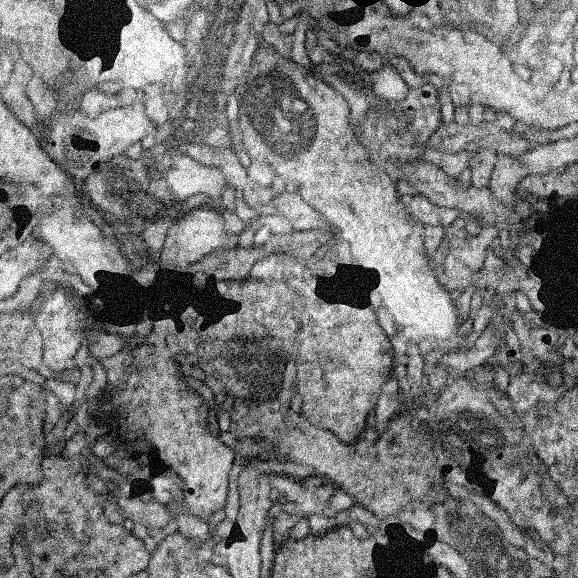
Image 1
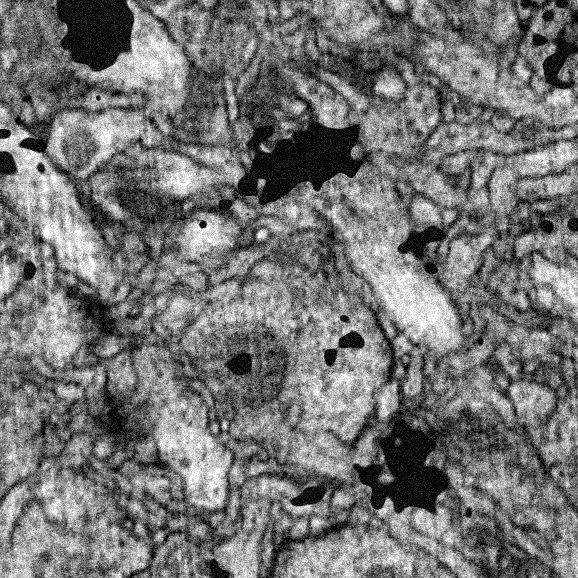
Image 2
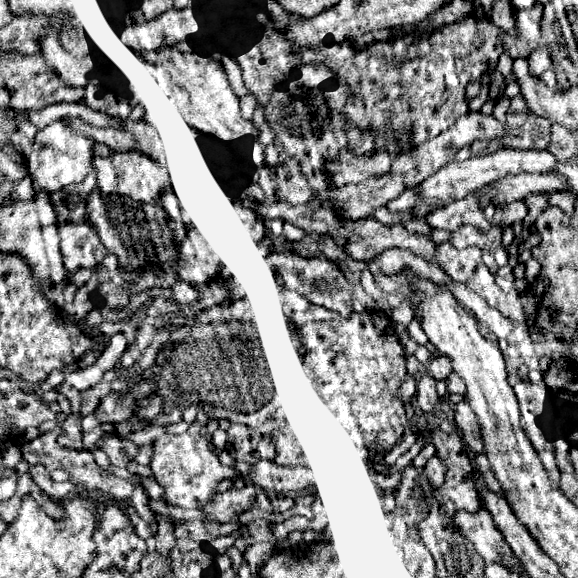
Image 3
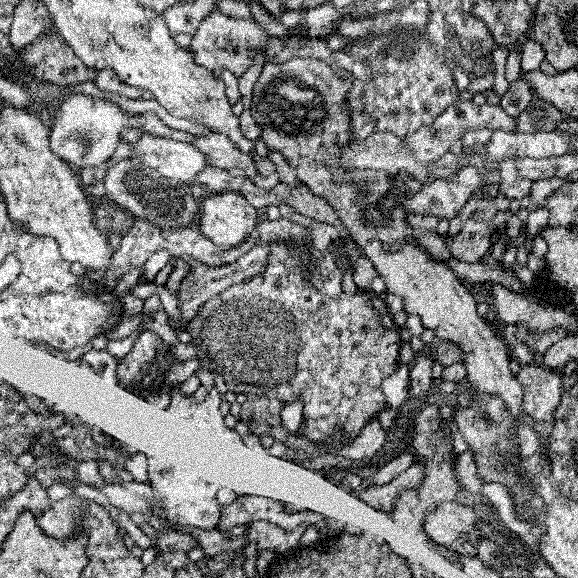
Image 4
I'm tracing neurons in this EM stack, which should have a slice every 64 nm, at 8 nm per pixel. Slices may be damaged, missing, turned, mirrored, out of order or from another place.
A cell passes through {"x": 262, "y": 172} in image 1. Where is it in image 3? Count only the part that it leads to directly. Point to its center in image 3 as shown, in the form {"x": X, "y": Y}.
{"x": 268, "y": 180}

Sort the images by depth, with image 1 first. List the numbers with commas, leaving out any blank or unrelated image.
1, 2, 4, 3

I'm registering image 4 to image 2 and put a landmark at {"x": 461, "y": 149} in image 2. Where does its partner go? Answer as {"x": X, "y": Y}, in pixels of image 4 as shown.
{"x": 472, "y": 129}

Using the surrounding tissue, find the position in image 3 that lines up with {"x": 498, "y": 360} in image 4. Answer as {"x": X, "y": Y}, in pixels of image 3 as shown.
{"x": 495, "y": 374}

